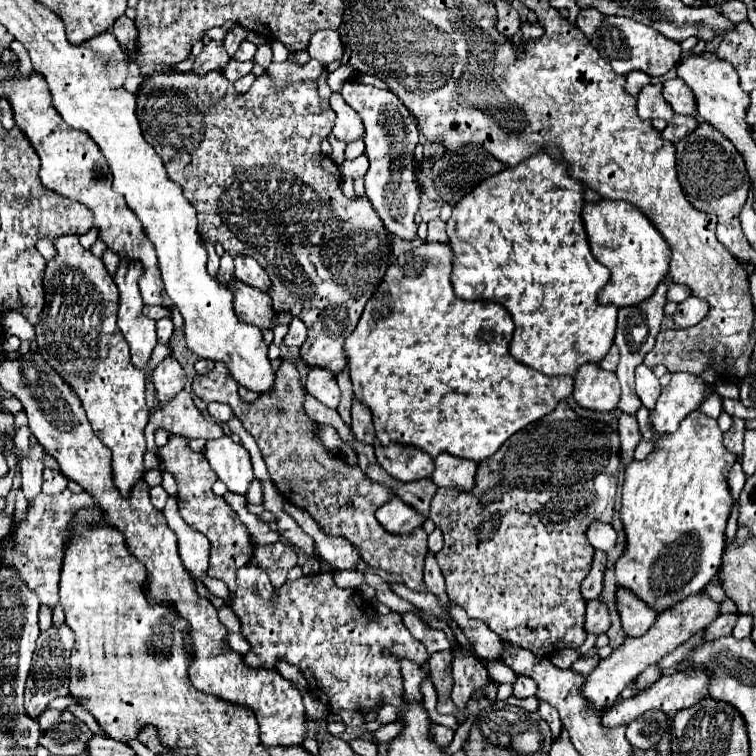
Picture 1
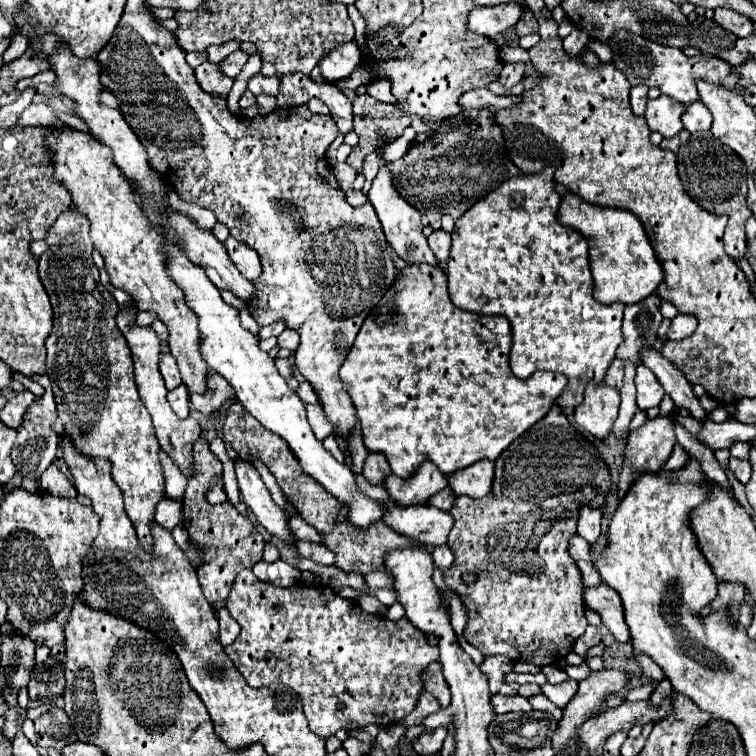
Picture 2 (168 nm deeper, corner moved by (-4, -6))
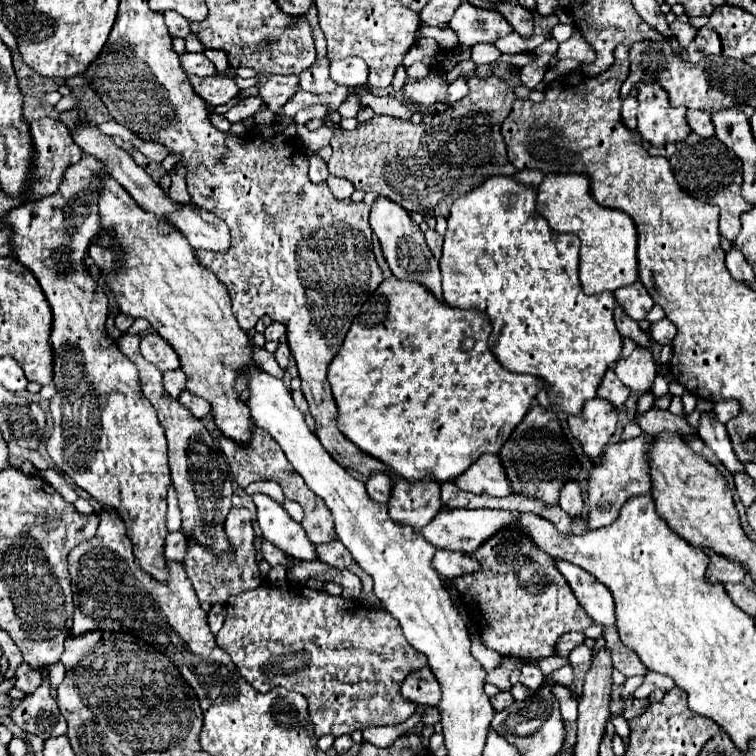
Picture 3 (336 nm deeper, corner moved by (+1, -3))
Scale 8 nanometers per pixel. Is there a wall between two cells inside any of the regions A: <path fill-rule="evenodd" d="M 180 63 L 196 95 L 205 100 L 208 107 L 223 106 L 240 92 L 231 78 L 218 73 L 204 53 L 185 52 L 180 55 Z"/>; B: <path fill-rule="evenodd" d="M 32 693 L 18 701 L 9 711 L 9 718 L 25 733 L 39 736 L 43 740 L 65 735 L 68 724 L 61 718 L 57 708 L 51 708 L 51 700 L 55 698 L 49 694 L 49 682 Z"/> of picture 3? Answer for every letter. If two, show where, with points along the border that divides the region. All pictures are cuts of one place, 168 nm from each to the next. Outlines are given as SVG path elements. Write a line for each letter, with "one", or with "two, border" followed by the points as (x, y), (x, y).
A: two, border (218, 73), (205, 76), (188, 75)
B: one

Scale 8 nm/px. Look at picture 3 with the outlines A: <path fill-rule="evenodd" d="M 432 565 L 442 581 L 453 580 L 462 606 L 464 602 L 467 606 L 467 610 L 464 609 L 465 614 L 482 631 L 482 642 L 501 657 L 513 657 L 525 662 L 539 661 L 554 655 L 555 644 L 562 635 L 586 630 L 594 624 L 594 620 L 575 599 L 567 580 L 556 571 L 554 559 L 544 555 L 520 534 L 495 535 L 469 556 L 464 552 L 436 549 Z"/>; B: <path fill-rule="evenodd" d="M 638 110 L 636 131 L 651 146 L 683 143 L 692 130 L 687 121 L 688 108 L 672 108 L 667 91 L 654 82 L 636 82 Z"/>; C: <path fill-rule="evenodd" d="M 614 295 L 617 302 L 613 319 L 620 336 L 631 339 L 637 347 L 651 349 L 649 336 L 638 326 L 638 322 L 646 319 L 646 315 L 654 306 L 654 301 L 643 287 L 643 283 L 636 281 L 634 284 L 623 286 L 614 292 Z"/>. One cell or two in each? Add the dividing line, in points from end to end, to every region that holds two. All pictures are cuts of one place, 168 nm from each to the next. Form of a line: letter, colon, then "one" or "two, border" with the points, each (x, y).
A: two, border (469, 556), (479, 563), (479, 568), (472, 573), (458, 575), (452, 579)
B: one
C: two, border (616, 302), (626, 313), (637, 323)

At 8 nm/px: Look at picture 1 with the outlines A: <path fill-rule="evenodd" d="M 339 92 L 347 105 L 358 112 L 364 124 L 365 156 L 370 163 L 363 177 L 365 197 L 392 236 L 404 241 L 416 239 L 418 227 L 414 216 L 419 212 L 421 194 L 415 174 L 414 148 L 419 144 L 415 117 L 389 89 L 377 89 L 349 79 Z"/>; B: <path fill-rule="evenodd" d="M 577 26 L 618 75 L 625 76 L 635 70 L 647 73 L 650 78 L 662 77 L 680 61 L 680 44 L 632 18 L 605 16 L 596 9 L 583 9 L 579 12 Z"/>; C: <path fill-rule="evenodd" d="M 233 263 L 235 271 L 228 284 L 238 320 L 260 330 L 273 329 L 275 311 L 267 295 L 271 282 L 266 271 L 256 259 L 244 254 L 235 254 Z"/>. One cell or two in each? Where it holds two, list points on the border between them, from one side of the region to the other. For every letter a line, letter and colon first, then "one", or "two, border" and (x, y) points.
A: one
B: one
C: two, border (234, 274), (237, 279), (259, 288), (266, 294)

